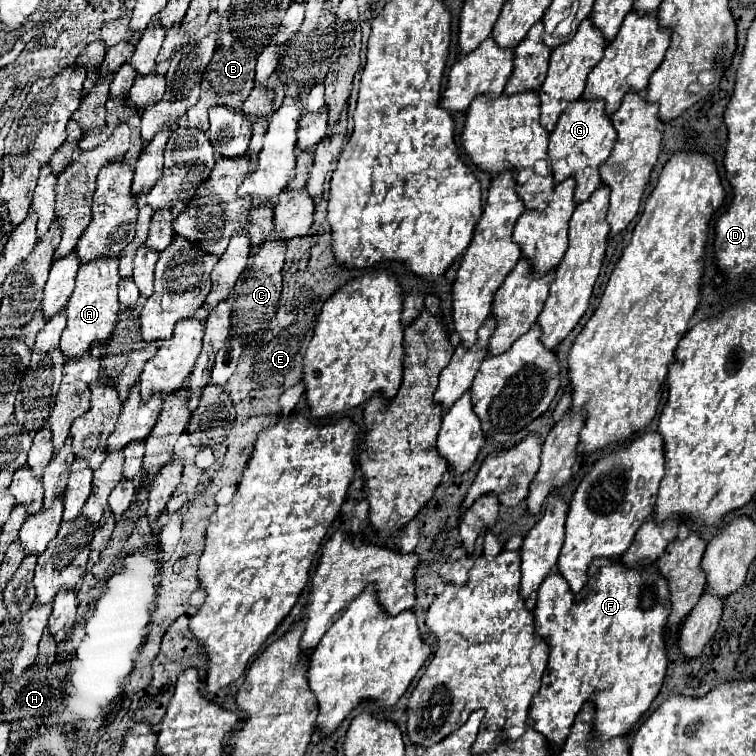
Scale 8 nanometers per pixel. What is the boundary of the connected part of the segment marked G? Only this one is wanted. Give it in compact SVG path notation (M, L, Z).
M575 100L569 104L565 114L559 118L557 128L549 136L549 160L555 184L575 178L575 204L591 198L591 194L601 186L599 166L609 158L617 134L613 130L611 118L605 114L603 100Z

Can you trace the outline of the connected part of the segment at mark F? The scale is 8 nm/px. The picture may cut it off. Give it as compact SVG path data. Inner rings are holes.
M595 564L595 568L591 568L591 584L583 588L581 594L569 592L569 584L559 574L543 580L535 606L535 634L547 642L549 662L541 688L531 700L529 718L533 720L533 728L545 736L551 750L559 750L565 744L575 716L587 702L591 702L595 710L595 740L607 742L613 736L627 736L633 730L657 698L665 678L665 624L669 610L667 582L659 576L655 564L643 568L643 572L627 572L623 564Z

